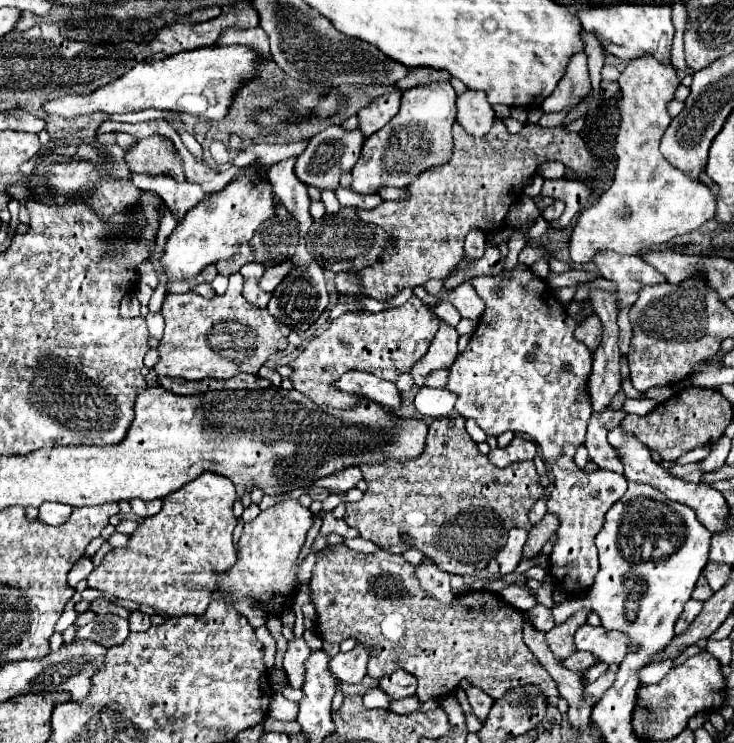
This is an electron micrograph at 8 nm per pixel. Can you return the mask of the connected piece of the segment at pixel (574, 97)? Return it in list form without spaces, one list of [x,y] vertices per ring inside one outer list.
[[[576,52],[568,60],[566,72],[560,78],[556,90],[542,102],[544,112],[558,112],[566,106],[574,106],[590,94],[590,76],[586,66],[586,52]]]

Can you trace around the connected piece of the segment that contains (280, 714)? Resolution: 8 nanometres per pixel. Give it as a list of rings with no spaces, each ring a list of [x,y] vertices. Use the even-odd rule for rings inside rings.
[[[274,696],[270,702],[270,716],[278,718],[278,720],[296,720],[298,714],[298,704],[290,702],[282,696]]]

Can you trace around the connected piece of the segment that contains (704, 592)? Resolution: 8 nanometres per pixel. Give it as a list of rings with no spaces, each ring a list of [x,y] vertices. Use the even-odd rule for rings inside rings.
[[[700,576],[700,578],[698,578],[698,584],[696,584],[696,590],[694,590],[694,594],[692,594],[692,598],[694,598],[694,600],[700,600],[700,602],[706,602],[712,594],[714,594],[714,590],[708,586],[706,578]]]

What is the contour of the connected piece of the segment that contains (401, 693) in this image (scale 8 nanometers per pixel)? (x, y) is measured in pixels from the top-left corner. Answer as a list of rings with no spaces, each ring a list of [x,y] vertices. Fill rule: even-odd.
[[[396,670],[390,676],[380,678],[380,688],[388,692],[394,700],[416,694],[416,678],[404,670]]]

